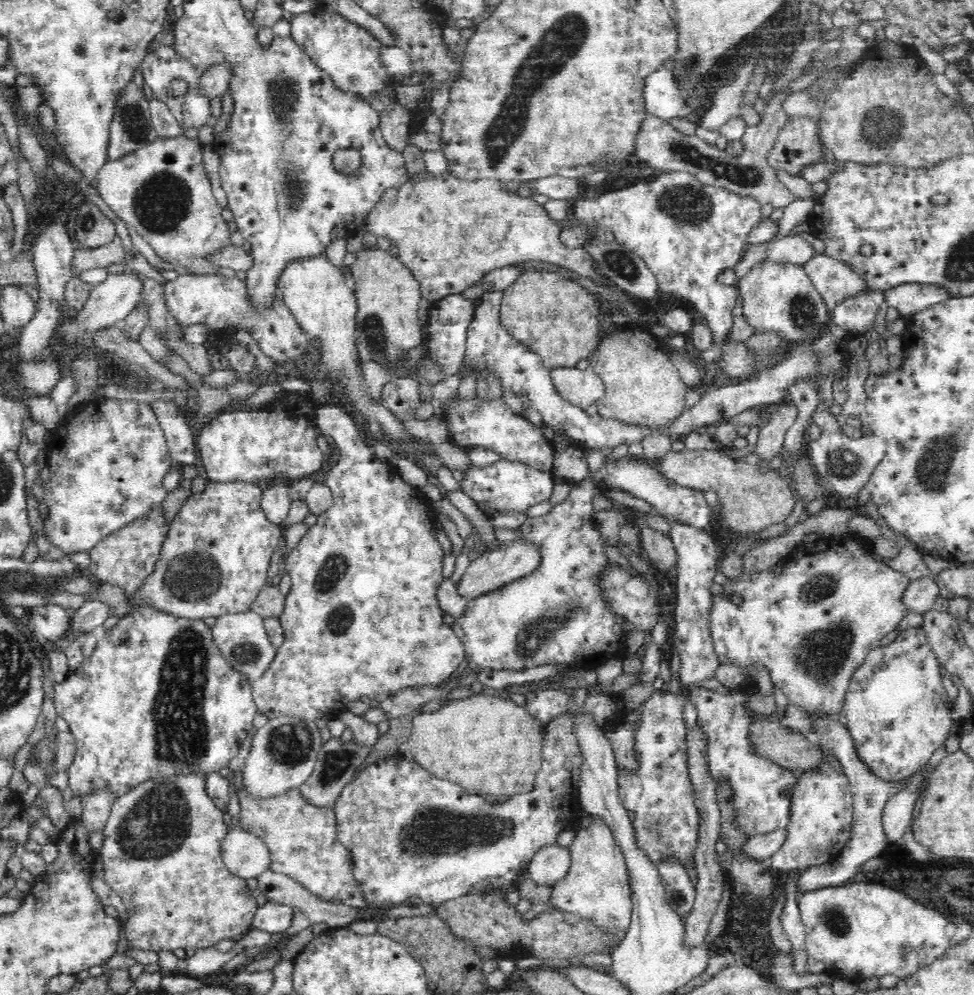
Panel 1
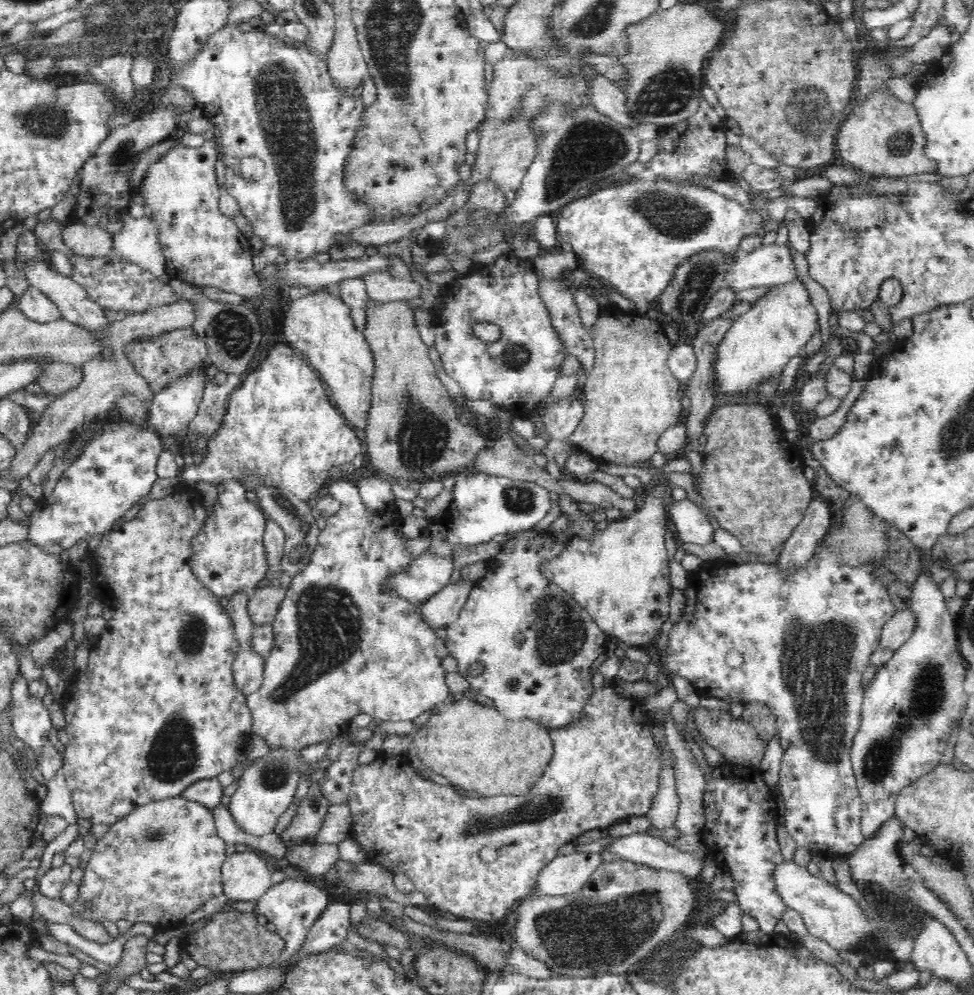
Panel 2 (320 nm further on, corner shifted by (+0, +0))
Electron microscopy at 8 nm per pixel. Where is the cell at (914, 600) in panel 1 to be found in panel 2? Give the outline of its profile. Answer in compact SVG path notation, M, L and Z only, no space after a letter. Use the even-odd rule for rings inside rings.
M910 607L897 610L884 625L882 636L880 636L880 647L890 647L895 651L912 636L915 628L916 612Z

